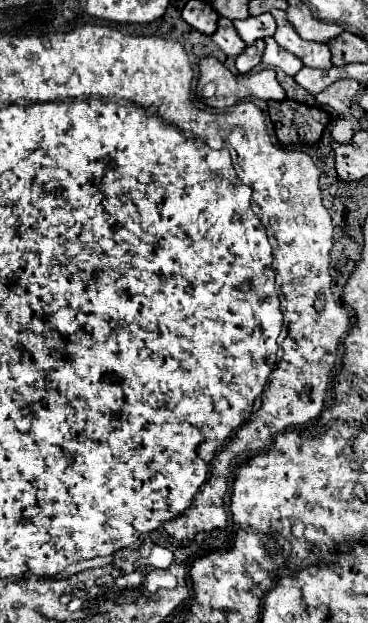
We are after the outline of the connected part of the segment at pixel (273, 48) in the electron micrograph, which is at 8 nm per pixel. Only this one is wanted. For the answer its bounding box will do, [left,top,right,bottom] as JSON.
[262,38,302,76]

